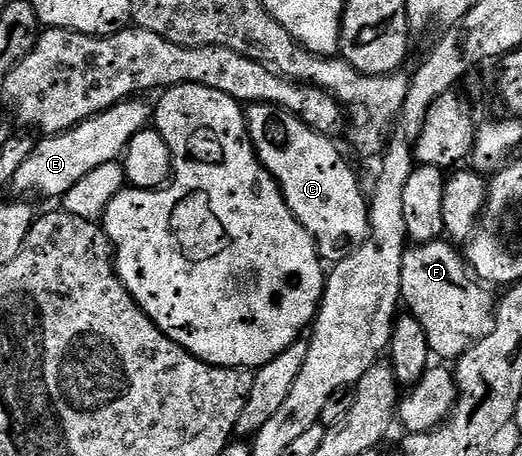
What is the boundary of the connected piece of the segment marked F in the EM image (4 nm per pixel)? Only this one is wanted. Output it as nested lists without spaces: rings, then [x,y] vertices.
[[[448,240],[422,242],[405,249],[402,260],[403,305],[422,324],[428,347],[440,360],[461,358],[476,339],[483,338],[492,329],[494,321],[493,291],[473,277],[461,251],[451,245],[455,246]]]

